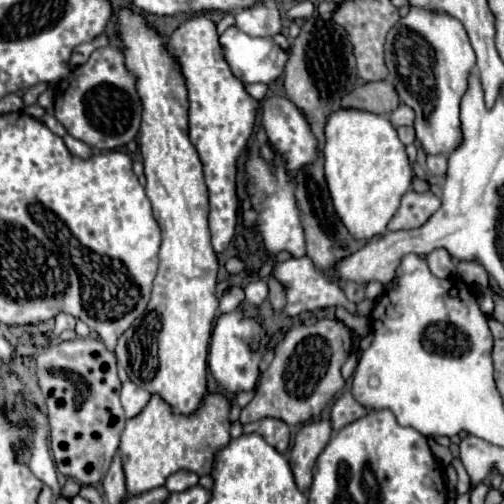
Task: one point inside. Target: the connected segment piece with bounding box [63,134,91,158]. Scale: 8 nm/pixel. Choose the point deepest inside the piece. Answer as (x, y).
(76, 146)

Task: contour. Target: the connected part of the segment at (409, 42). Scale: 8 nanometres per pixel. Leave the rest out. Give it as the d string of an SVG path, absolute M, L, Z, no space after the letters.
M411 8L387 34L387 80L393 82L399 100L415 110L415 134L425 154L451 154L463 144L459 128L459 104L467 92L467 80L475 70L475 52L463 24L447 14Z

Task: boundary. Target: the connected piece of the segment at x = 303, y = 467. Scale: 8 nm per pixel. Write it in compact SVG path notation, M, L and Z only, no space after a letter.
M329 420L305 424L297 432L295 444L293 444L291 454L289 454L289 462L291 462L291 470L295 474L297 488L301 492L307 492L311 488L315 460L319 458L319 452L323 452L323 448L327 446L329 440L331 440Z

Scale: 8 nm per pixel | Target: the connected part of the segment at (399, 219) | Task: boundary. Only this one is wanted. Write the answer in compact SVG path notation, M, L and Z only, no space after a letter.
M409 190L401 198L397 214L389 222L389 230L411 230L423 226L431 214L441 206L441 200L433 192L415 192Z

